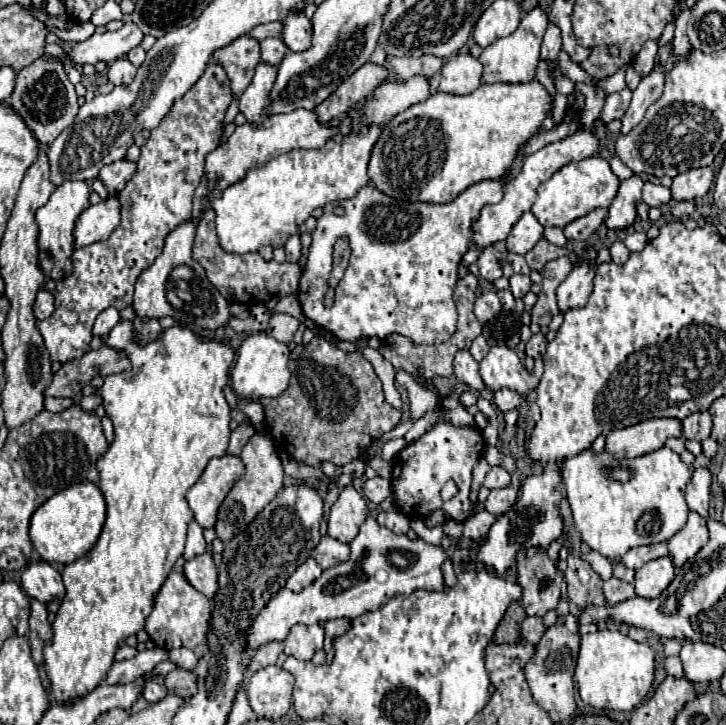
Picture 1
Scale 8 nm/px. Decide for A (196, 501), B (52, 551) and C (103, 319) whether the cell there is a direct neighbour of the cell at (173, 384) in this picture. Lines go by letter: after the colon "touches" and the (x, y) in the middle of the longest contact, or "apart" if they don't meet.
A: touches (196, 481)
B: touches (101, 528)
C: touches (113, 327)

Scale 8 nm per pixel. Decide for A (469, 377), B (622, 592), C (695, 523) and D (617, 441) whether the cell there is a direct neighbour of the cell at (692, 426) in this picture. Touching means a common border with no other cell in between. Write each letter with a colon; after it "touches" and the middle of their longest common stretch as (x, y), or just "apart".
A: apart
B: apart
C: apart
D: touches (681, 428)

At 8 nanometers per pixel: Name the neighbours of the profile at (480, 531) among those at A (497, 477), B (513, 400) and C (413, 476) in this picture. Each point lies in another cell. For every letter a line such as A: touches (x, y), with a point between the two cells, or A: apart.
A: apart
B: apart
C: touches (470, 515)

